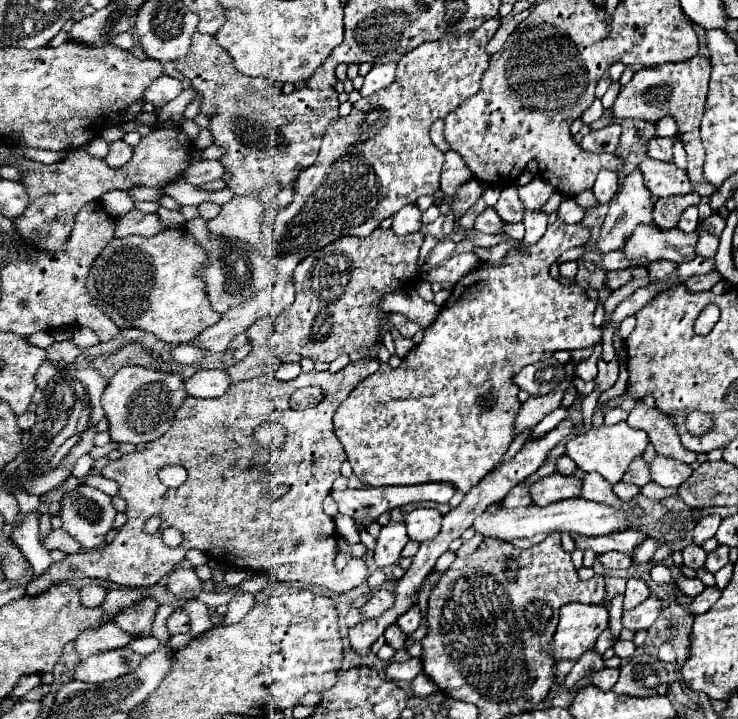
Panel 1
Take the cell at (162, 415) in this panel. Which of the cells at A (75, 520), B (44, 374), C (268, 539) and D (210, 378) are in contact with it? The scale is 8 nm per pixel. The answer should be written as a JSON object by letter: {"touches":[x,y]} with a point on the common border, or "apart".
{"A":"apart","B":"apart","C":{"touches":[170,424]},"D":{"touches":[184,388]}}

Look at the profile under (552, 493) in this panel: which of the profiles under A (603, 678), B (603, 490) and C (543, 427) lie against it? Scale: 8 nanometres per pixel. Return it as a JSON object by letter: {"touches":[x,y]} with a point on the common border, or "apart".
{"A":"apart","B":{"touches":[580,488]},"C":"apart"}

